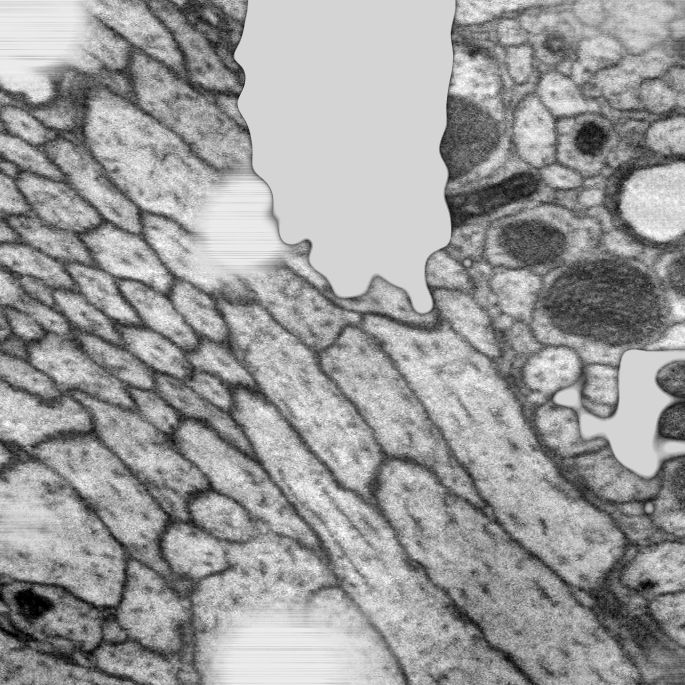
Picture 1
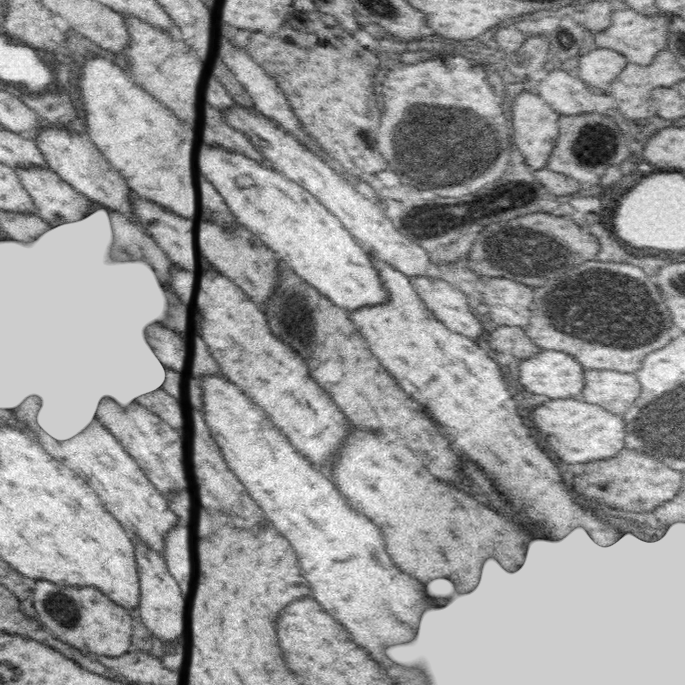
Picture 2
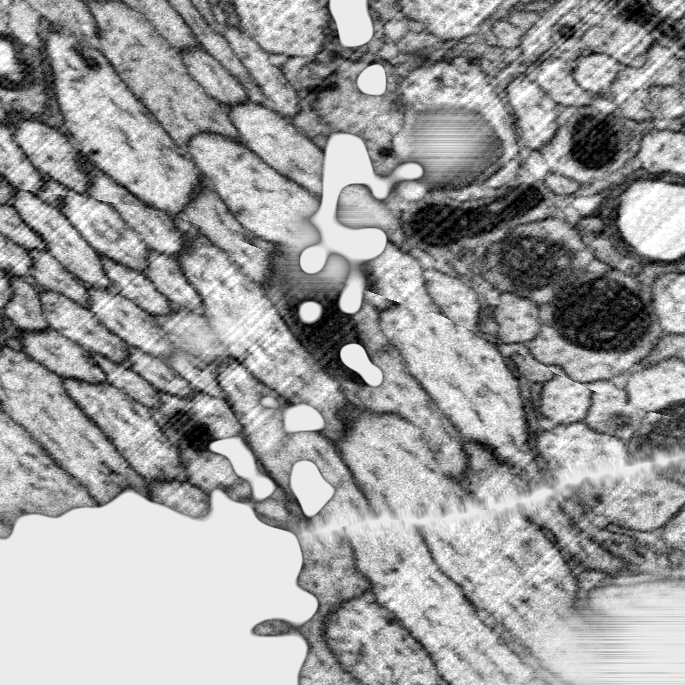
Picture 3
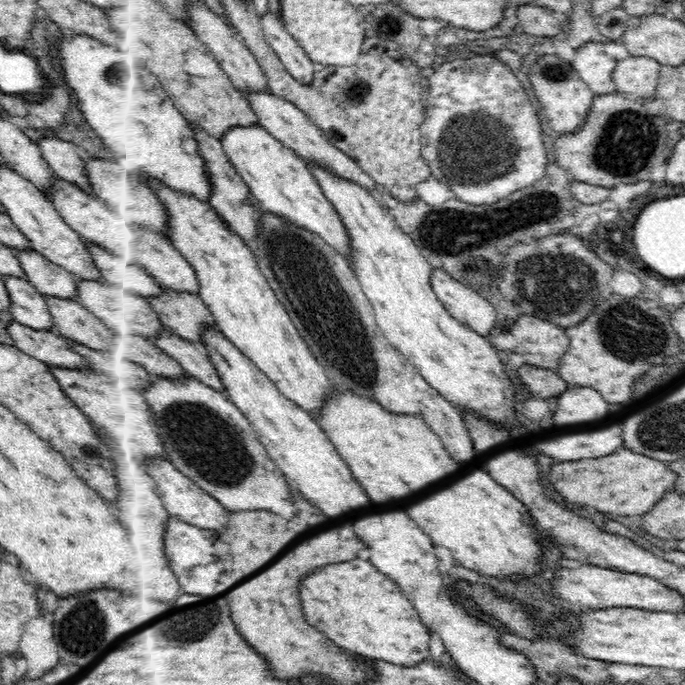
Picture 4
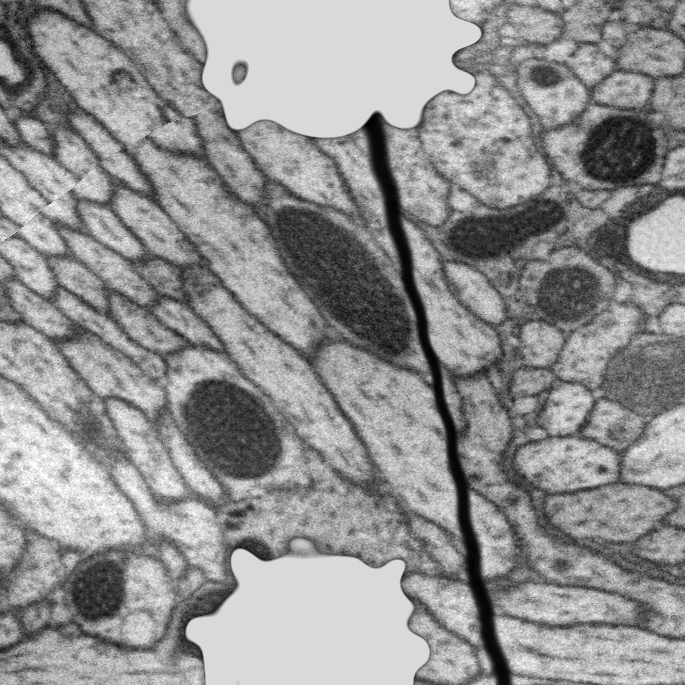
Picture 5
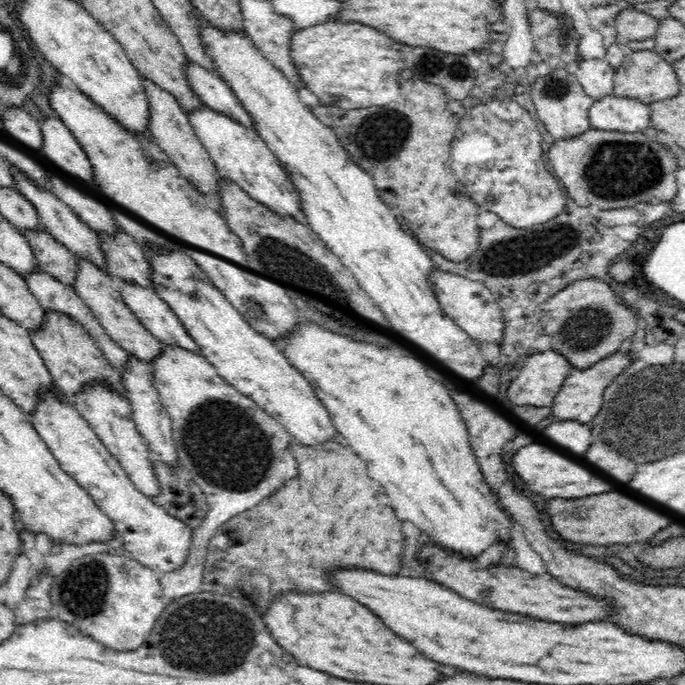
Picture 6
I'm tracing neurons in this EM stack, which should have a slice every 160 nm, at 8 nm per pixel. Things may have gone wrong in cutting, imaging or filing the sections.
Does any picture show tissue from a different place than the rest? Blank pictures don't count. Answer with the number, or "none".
none

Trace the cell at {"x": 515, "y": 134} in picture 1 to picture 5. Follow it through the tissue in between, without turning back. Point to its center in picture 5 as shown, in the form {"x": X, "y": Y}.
{"x": 557, "y": 98}

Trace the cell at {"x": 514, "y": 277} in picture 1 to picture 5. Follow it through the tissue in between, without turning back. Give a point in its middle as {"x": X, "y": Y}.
{"x": 541, "y": 343}

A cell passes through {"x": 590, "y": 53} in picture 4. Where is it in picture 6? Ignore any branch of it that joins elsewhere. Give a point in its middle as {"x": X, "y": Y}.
{"x": 595, "y": 76}

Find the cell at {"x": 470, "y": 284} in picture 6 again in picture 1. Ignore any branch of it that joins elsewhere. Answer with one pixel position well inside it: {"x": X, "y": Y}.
{"x": 462, "y": 311}

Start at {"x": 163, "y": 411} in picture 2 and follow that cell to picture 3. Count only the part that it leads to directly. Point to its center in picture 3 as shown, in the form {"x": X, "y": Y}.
{"x": 124, "y": 379}

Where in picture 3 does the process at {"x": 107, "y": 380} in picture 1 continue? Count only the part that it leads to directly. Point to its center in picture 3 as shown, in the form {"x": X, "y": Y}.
{"x": 50, "y": 348}

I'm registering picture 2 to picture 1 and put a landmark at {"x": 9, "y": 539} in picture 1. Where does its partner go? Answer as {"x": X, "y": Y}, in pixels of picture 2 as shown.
{"x": 25, "y": 540}

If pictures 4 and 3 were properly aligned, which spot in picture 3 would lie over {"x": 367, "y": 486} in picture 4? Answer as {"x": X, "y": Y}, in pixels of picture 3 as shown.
{"x": 356, "y": 477}

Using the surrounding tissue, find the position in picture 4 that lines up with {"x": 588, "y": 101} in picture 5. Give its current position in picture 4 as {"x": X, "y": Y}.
{"x": 603, "y": 98}

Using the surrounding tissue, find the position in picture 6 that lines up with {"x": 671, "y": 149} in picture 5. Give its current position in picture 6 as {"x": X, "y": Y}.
{"x": 672, "y": 163}

